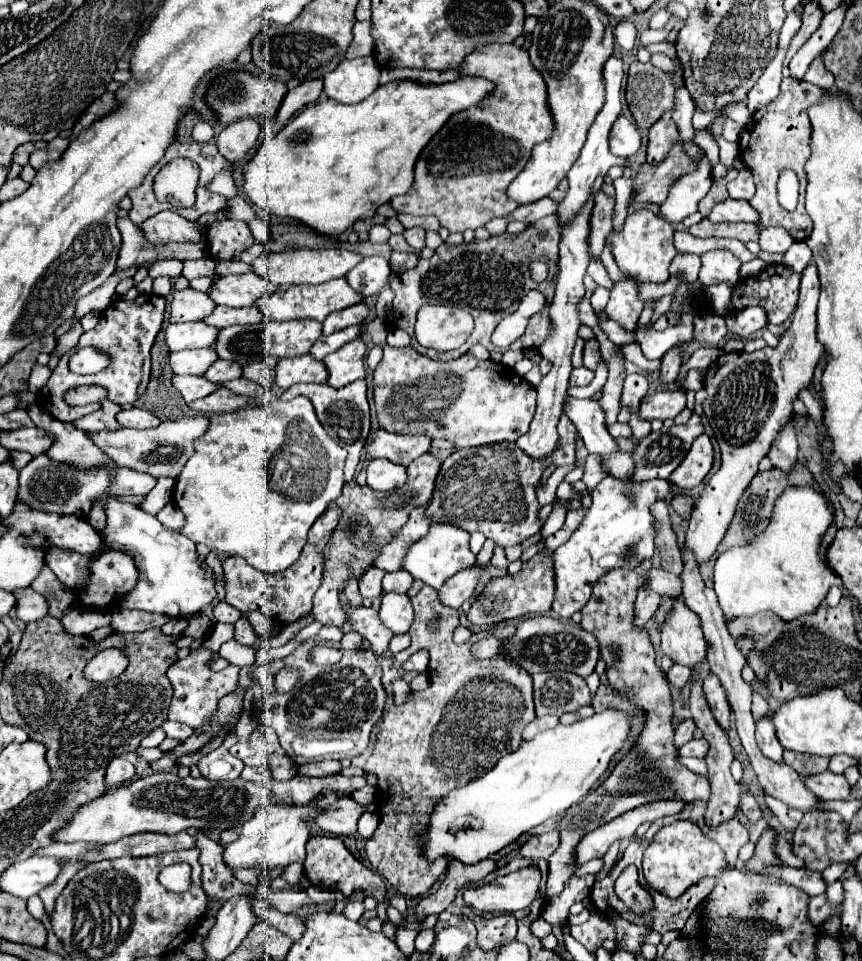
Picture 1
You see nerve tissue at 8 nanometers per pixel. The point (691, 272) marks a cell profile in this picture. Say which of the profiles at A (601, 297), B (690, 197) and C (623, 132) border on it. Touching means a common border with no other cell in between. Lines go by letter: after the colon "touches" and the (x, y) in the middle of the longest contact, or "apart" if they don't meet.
A: apart
B: apart
C: apart

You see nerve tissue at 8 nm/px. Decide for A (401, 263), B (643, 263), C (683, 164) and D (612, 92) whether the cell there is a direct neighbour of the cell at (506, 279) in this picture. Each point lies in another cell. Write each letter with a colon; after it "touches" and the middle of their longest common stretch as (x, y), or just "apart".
A: touches (408, 269)
B: apart
C: apart
D: touches (558, 221)

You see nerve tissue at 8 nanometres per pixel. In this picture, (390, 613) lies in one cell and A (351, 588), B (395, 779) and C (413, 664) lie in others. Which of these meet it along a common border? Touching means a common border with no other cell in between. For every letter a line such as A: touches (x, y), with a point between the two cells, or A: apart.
A: apart
B: touches (413, 616)
C: apart

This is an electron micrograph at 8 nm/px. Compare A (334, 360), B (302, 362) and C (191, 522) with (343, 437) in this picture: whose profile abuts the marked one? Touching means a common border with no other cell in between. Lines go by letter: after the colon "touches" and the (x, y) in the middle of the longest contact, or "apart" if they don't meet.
A: touches (344, 385)
B: touches (305, 382)
C: touches (323, 428)

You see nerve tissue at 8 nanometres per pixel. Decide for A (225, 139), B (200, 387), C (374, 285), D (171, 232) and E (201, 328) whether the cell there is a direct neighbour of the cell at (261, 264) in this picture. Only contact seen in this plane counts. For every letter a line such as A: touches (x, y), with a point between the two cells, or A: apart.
A: apart
B: apart
C: touches (354, 267)
D: apart
E: apart

